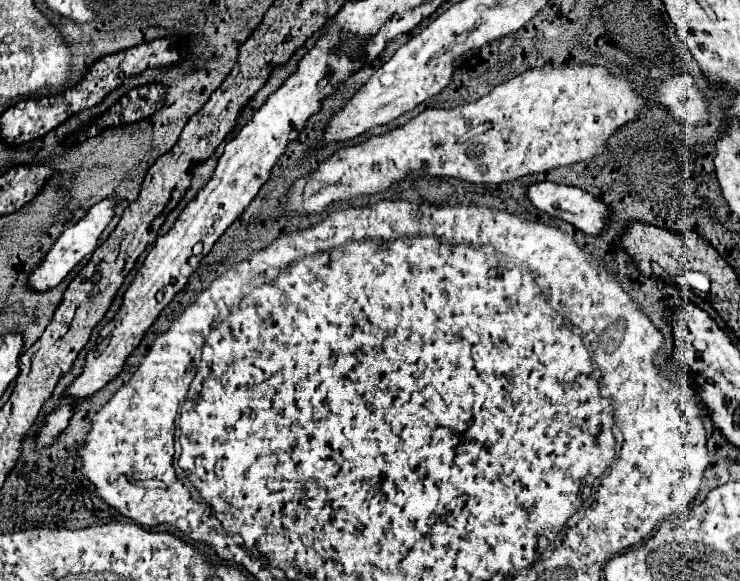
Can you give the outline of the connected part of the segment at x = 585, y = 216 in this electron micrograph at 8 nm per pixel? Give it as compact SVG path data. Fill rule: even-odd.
M538 182L538 184L528 186L526 196L538 210L548 212L550 216L556 216L560 220L566 220L590 236L600 236L610 218L610 208L602 200L598 200L590 192L574 188L574 186L564 186L564 184L554 184L554 182Z

